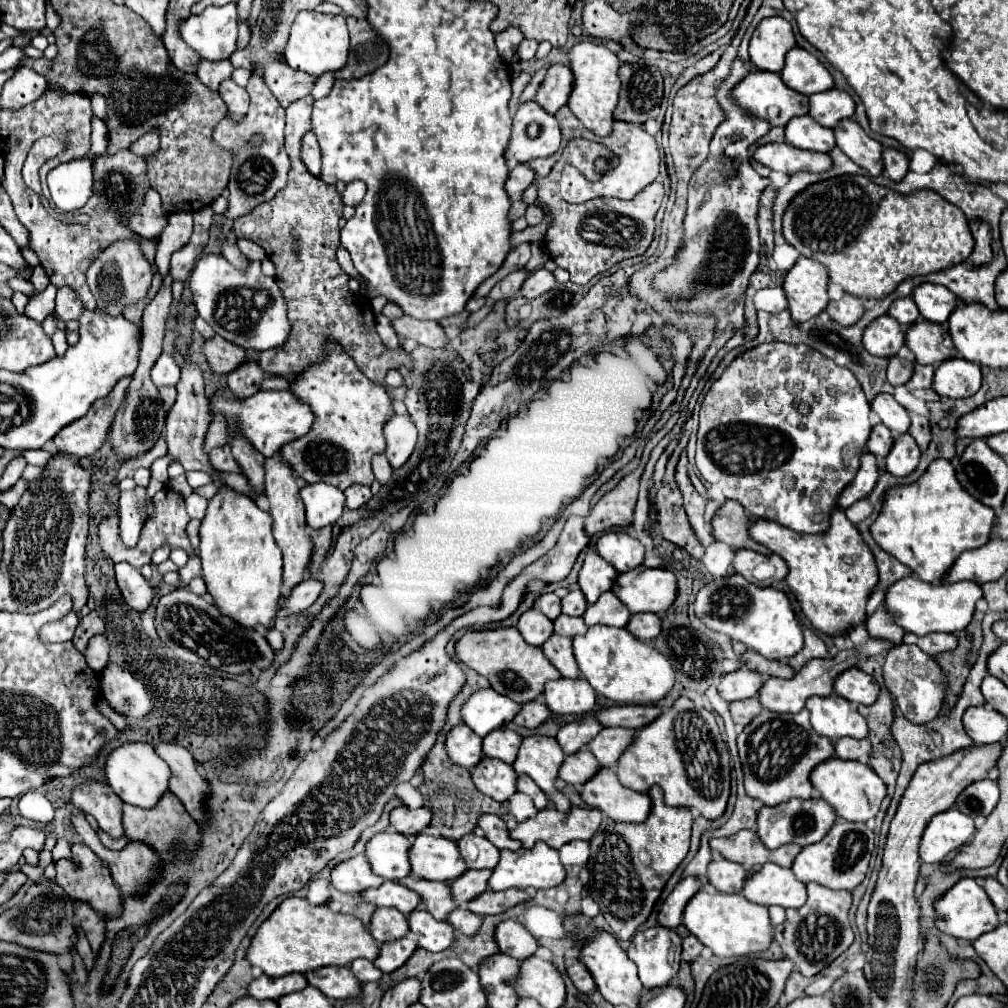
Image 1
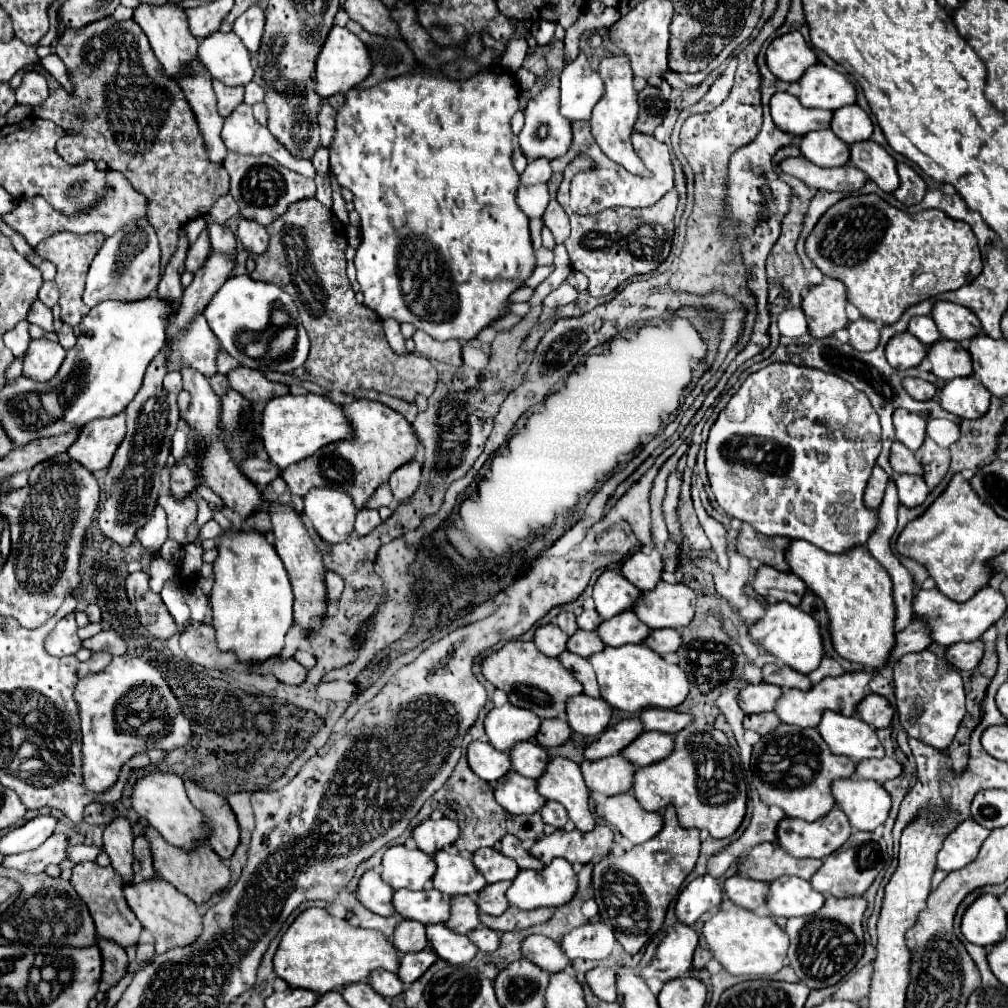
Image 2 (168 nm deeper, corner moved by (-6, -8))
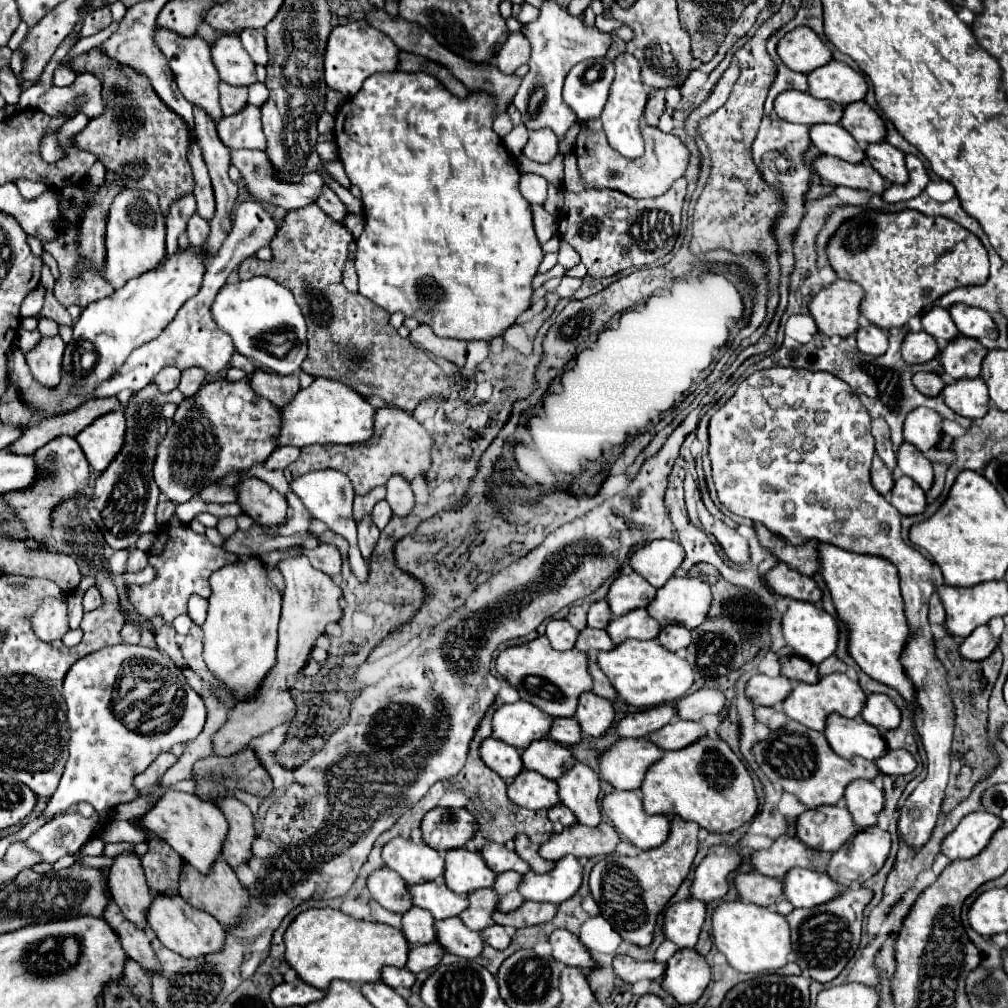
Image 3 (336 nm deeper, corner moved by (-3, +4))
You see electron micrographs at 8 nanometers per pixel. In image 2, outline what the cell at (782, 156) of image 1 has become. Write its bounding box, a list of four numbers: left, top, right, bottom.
[778,156,868,194]

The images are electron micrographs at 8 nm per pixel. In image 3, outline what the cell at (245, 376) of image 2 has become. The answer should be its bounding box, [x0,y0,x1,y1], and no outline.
[251,370,301,408]

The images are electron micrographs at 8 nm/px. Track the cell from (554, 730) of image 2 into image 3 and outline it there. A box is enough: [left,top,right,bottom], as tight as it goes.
[547,718,581,746]

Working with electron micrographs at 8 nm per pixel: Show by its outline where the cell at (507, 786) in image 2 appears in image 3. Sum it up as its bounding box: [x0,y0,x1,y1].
[507,770,559,810]

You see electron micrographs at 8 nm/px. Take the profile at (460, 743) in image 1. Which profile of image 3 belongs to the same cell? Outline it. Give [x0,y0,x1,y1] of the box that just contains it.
[481,738,523,780]

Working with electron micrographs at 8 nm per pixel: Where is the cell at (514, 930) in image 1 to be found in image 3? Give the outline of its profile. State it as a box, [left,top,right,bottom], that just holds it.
[549,930,597,970]

